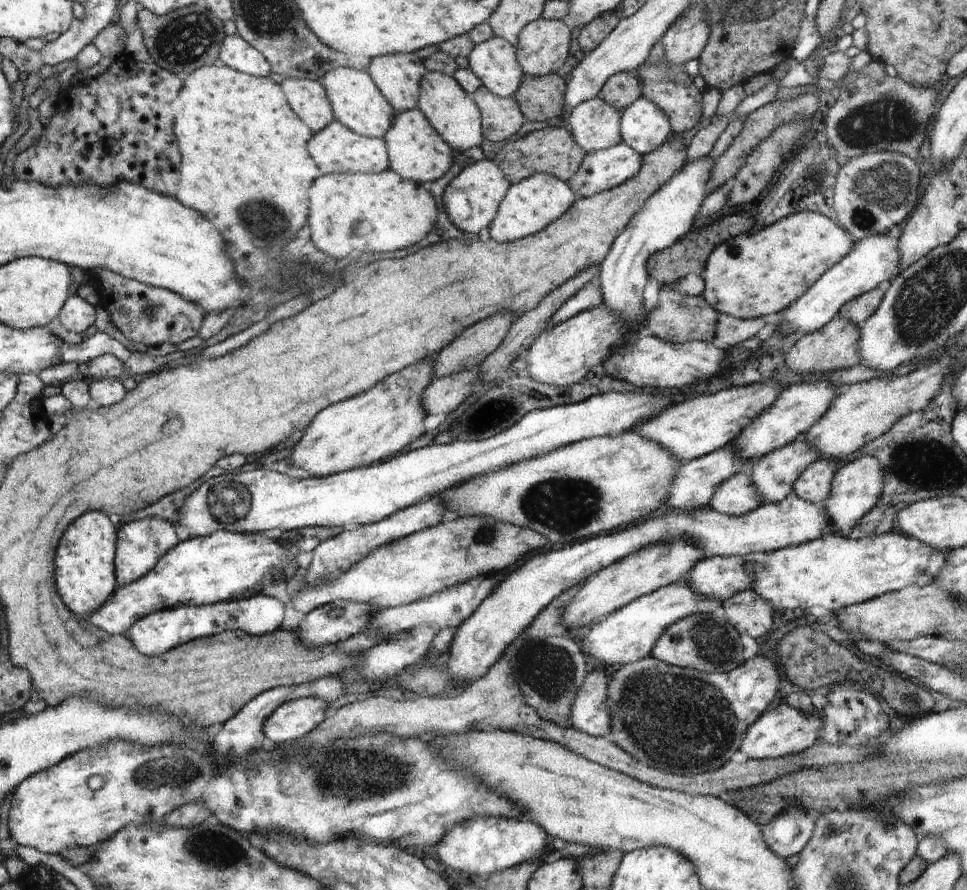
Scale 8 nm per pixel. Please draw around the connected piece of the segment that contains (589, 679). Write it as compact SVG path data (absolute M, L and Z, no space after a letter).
M592 670L587 673L570 709L572 727L576 730L595 737L610 736L608 683L604 670Z

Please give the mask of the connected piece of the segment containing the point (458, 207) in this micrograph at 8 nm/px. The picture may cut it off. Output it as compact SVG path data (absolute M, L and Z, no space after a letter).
M480 159L468 165L450 181L443 194L444 206L451 223L460 230L477 236L480 230L492 224L510 185L503 170L493 160Z

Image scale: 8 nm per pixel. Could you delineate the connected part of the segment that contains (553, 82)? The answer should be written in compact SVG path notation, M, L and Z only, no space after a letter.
M558 73L541 77L524 75L513 97L527 121L548 121L554 116L564 115L566 87L567 81Z

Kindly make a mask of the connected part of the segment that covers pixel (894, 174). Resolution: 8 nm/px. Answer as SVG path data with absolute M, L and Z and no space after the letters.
M880 151L850 159L839 168L834 183L833 210L837 223L856 241L888 233L912 214L918 203L919 182L918 165L909 156L896 151Z

